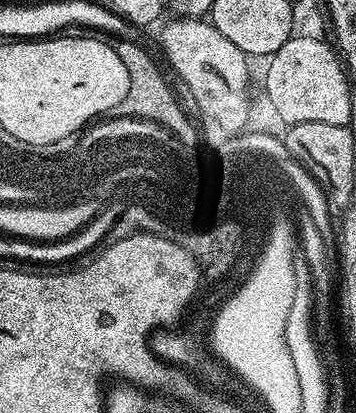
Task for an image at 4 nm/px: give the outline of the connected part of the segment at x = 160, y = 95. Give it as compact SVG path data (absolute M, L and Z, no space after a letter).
M96 34L98 43L104 45L108 51L113 52L113 56L121 62L123 68L123 77L125 78L125 87L120 94L121 99L112 102L112 107L104 107L95 113L112 113L113 116L124 116L130 114L137 116L139 119L155 120L159 119L161 123L169 125L171 129L175 129L179 133L181 139L185 139L187 143L193 143L193 131L189 129L187 121L183 119L183 115L179 113L179 109L175 107L169 91L167 91L164 79L164 72L159 71L145 47L139 47L131 42L115 41L114 38L107 37L106 34Z

